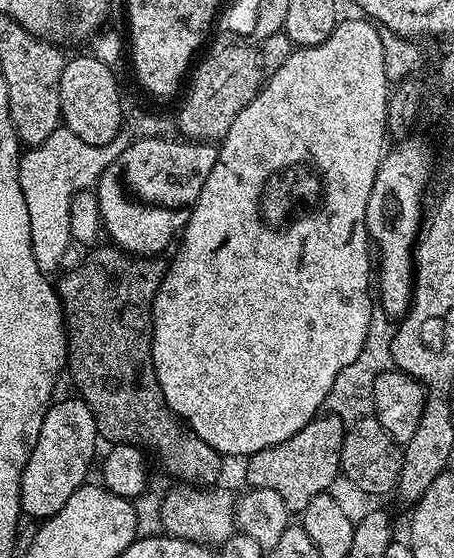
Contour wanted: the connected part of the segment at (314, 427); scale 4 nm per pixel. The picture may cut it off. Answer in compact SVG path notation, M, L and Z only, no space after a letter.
M322 413L295 436L283 440L283 444L275 444L271 448L263 448L259 452L248 455L245 466L245 478L250 487L271 488L271 492L279 492L283 504L291 512L300 512L315 500L315 496L332 491L333 481L341 474L341 449L347 424L338 414Z

